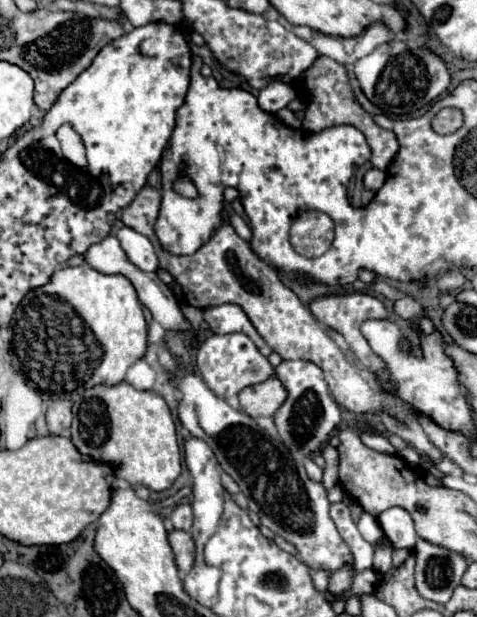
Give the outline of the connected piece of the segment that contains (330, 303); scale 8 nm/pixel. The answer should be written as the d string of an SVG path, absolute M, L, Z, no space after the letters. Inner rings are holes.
M367 293L327 295L327 297L317 297L317 299L313 299L313 301L309 303L309 309L311 309L311 313L317 317L319 323L323 323L323 325L327 325L327 327L339 331L339 333L345 337L345 341L347 341L347 345L351 347L351 351L355 353L357 361L359 361L367 371L373 371L373 373L385 383L385 387L389 387L389 389L395 393L395 387L389 383L389 373L385 371L385 363L371 351L371 347L367 345L367 341L363 339L363 335L361 335L361 331L359 331L361 323L367 321L367 319L387 319L387 309L385 309L385 305L383 305L377 297L371 297L371 295L367 295Z

